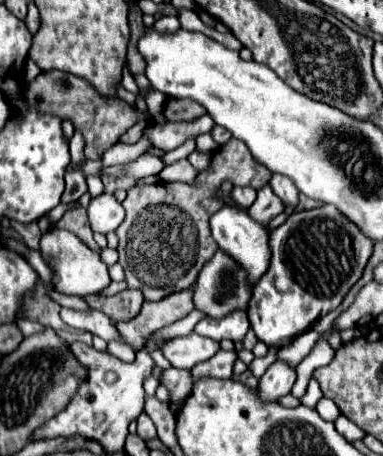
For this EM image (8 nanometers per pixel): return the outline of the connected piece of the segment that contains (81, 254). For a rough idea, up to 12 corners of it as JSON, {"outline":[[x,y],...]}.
{"outline":[[48,230],[40,254],[60,294],[88,296],[112,280],[100,254],[68,230]]}

